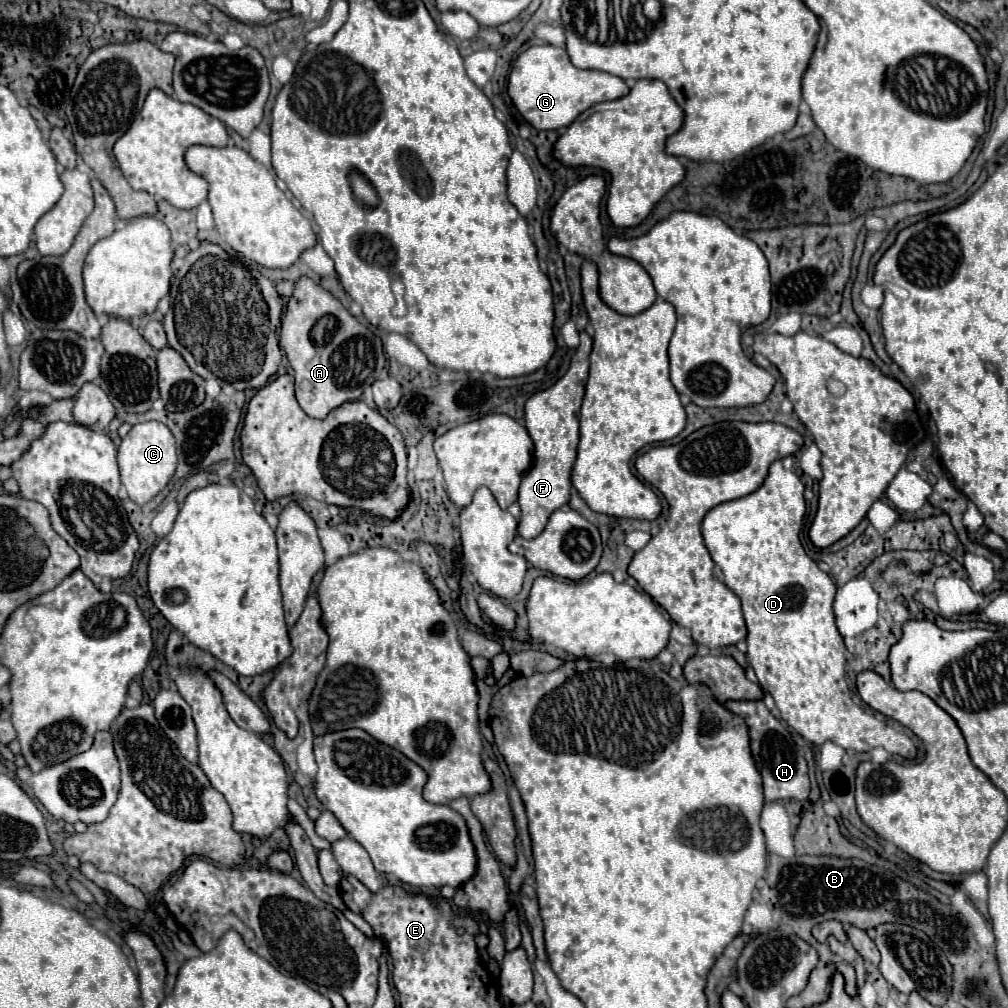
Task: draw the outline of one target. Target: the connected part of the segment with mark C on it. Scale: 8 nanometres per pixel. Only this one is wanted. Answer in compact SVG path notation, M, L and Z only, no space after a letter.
M158 421L134 425L118 445L118 467L120 467L120 481L126 487L128 497L138 505L148 503L168 485L168 481L176 471L176 443L170 429Z

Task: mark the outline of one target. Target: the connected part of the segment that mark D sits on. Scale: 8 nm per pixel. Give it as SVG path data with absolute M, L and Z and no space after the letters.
M774 461L768 469L768 475L764 479L764 483L750 495L746 497L740 497L740 499L734 499L734 501L726 501L726 503L720 503L716 507L712 507L704 521L702 521L702 537L704 537L704 545L706 549L710 551L710 557L712 561L722 569L724 573L724 583L740 597L742 601L742 613L744 613L744 619L746 619L746 627L748 627L748 637L746 637L746 643L748 643L748 651L746 651L746 657L748 657L748 663L752 665L756 677L758 677L758 683L762 687L766 687L766 691L774 697L774 703L782 715L782 719L792 727L796 729L804 739L812 741L814 745L820 745L824 741L832 741L844 749L854 749L854 751L870 751L874 747L884 747L888 753L898 753L902 757L908 757L908 759L914 759L916 757L916 747L912 743L912 739L904 733L898 733L894 727L890 727L888 723L884 723L880 717L876 715L868 715L862 707L854 705L852 703L852 697L850 697L850 691L848 691L848 685L846 685L846 647L844 647L844 641L836 629L836 623L834 623L834 611L832 611L832 601L834 601L834 595L836 595L836 585L834 581L830 579L828 573L824 573L802 549L800 545L800 527L802 527L802 519L804 519L804 513L806 513L806 503L804 503L804 485L802 481L798 479L798 475L790 469L784 469L780 461Z

